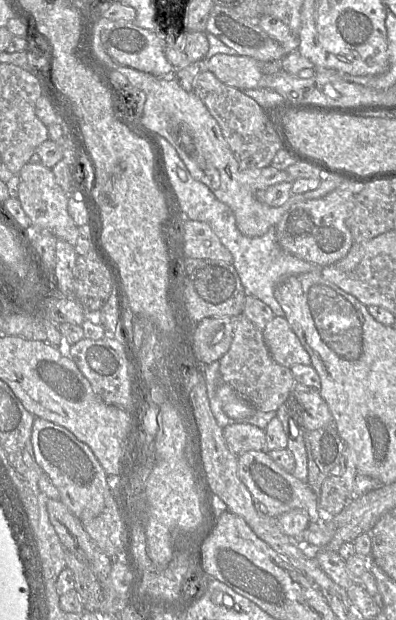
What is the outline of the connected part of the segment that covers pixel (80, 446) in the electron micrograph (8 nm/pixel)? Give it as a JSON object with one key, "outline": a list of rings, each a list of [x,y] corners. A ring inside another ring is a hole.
{"outline":[[[35,417],[32,429],[32,445],[37,463],[59,490],[60,501],[80,520],[91,520],[104,509],[105,499],[111,495],[107,474],[88,445],[81,442],[65,427],[41,417]]]}

